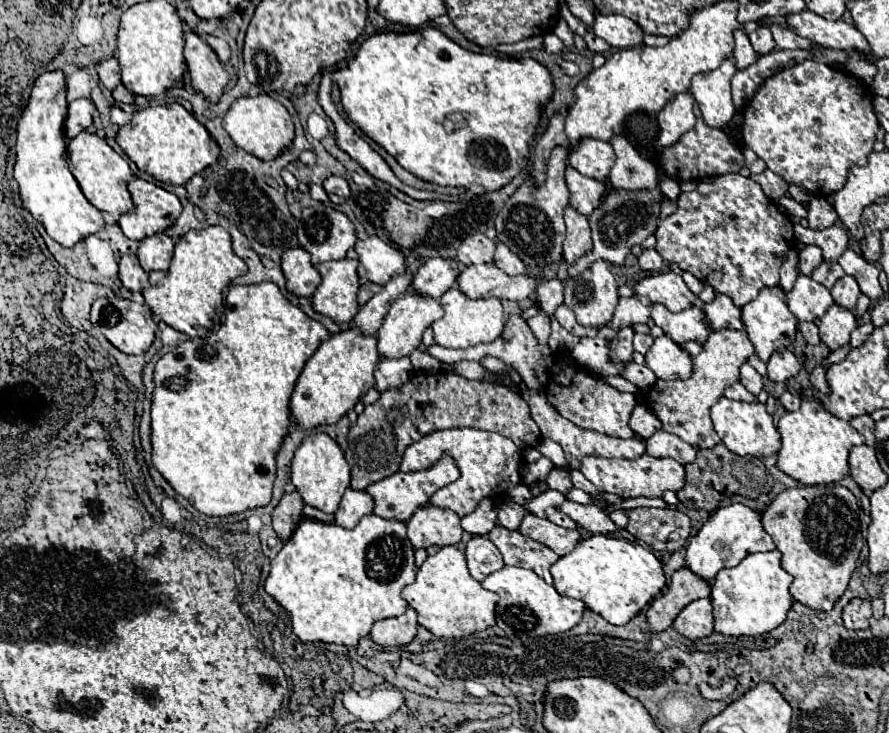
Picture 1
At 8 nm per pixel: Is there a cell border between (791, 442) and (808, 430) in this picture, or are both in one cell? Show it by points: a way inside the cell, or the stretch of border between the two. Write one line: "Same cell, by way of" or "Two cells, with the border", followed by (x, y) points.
Same cell, by way of (801, 437)

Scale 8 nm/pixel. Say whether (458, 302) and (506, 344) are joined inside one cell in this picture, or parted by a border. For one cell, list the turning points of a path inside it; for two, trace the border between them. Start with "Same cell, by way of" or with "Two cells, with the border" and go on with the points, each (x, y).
Two cells, with the border (435, 343), (438, 346), (453, 349), (468, 349), (483, 343), (492, 343), (502, 334), (507, 314)

